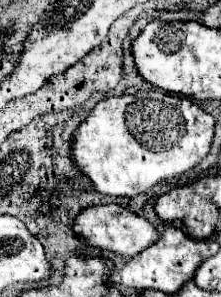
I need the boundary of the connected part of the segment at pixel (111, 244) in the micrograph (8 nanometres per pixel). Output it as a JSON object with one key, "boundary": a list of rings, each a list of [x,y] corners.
{"boundary":[[[114,203],[104,205],[104,207],[82,209],[82,213],[74,221],[74,233],[78,237],[90,239],[92,247],[106,249],[106,251],[112,251],[112,253],[118,253],[124,257],[134,257],[134,255],[142,253],[144,249],[148,249],[154,241],[158,241],[158,231],[148,219],[144,219],[120,205],[114,205]]]}

